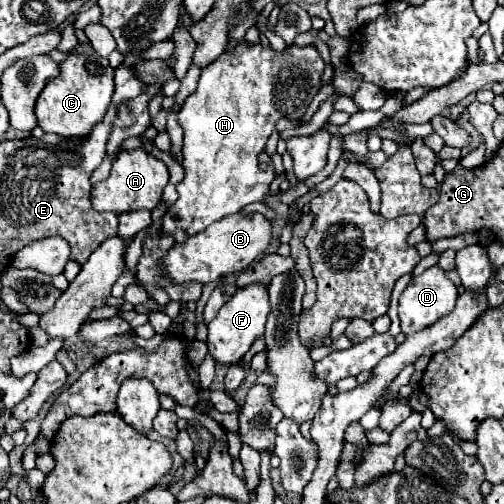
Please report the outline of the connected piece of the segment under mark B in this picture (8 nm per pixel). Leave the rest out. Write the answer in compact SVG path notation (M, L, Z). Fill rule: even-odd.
M238 212L236 216L226 216L224 220L218 220L204 232L198 232L196 236L188 238L184 244L174 244L164 256L164 266L174 282L192 280L206 284L218 280L220 276L242 272L258 256L264 254L270 242L272 242L272 222L266 216L262 216L260 212L254 214Z

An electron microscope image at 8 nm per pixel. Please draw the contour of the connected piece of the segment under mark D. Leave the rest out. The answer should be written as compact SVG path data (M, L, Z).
M432 266L424 274L414 276L398 300L398 316L400 316L402 332L414 334L430 324L434 324L442 316L450 314L454 310L456 298L458 298L458 288L446 278L446 274L438 266Z

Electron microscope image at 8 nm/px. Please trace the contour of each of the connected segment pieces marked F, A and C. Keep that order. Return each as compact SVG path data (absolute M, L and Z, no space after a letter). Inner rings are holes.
M250 284L238 288L218 316L208 324L208 352L222 364L236 364L248 352L252 342L264 334L264 324L270 314L268 284Z
M144 148L122 150L112 164L110 176L92 188L92 206L98 212L132 212L132 210L154 210L162 200L164 186L168 184L168 168L162 160L144 152Z
M78 42L74 46L74 50L68 54L68 58L60 64L60 74L54 76L52 80L48 80L46 88L42 90L42 94L36 100L36 118L38 118L38 126L44 132L54 132L60 136L84 136L90 132L92 124L98 124L104 114L108 112L110 106L110 98L114 94L114 68L108 64L108 58L96 56L96 50L92 48L92 44L88 42Z

